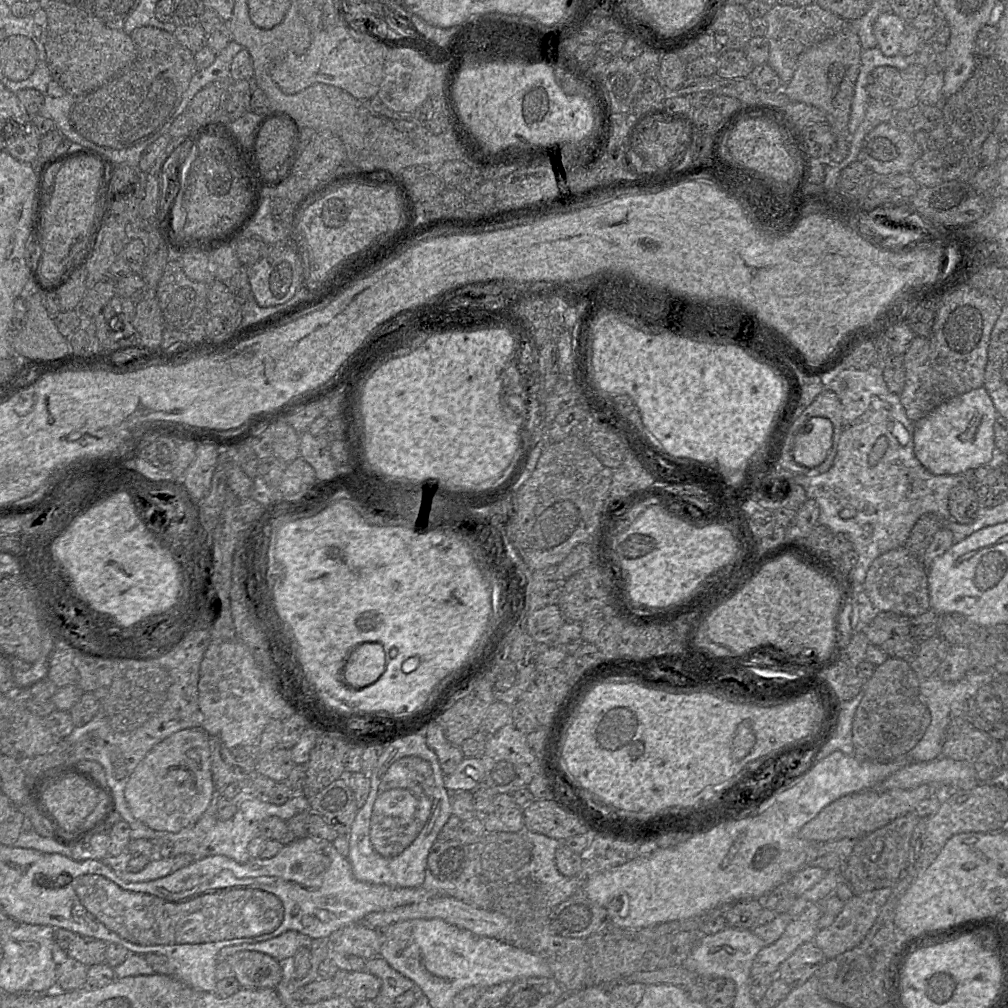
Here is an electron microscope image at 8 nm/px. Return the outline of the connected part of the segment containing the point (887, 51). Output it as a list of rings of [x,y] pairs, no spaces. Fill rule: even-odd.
[[[892,11],[882,13],[875,21],[874,34],[878,48],[885,56],[900,53],[901,35],[906,22]]]

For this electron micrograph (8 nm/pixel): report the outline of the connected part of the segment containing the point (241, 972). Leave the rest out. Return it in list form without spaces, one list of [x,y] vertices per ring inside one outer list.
[[[240,951],[225,961],[233,968],[241,988],[275,989],[283,977],[284,964],[264,953]]]

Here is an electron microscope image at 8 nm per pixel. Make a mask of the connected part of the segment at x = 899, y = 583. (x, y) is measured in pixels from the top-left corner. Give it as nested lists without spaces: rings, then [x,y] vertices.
[[[906,546],[877,557],[871,564],[860,590],[868,596],[878,611],[893,612],[913,618],[931,609],[927,568]]]

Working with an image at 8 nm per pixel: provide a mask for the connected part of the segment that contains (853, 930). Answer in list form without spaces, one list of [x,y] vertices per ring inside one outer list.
[[[884,887],[862,894],[854,894],[837,915],[833,923],[819,930],[813,942],[822,950],[825,958],[832,959],[857,946],[867,935],[878,917],[883,905],[886,903],[892,892],[892,887]]]

